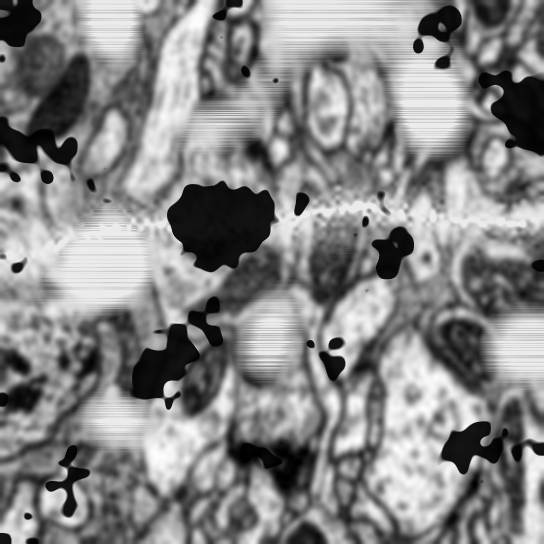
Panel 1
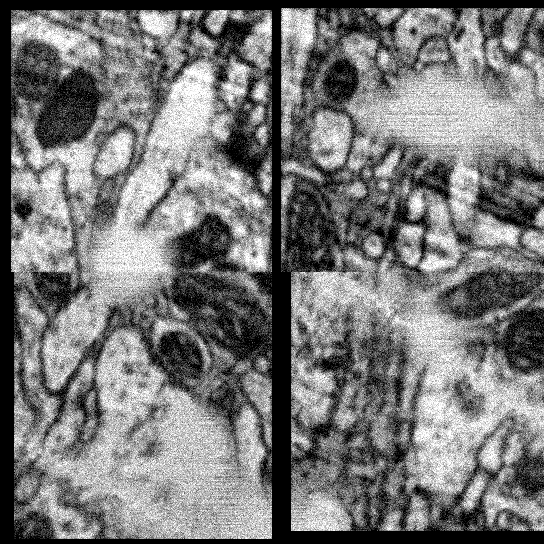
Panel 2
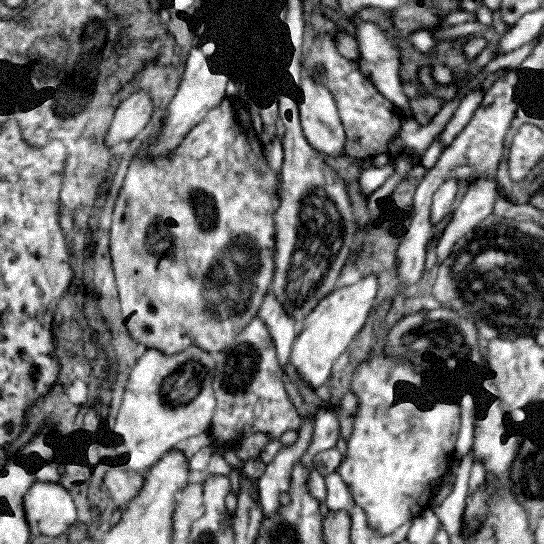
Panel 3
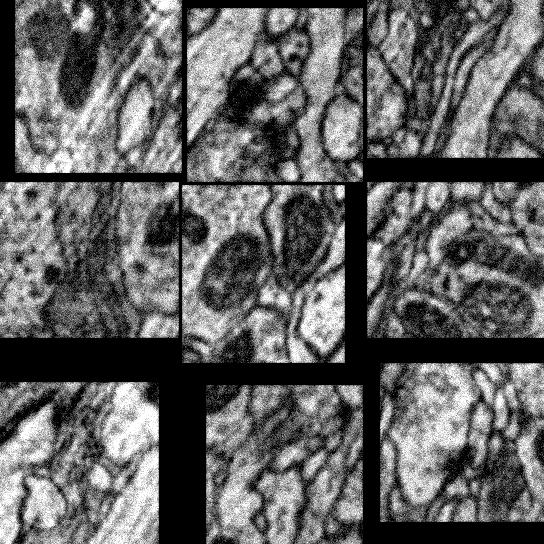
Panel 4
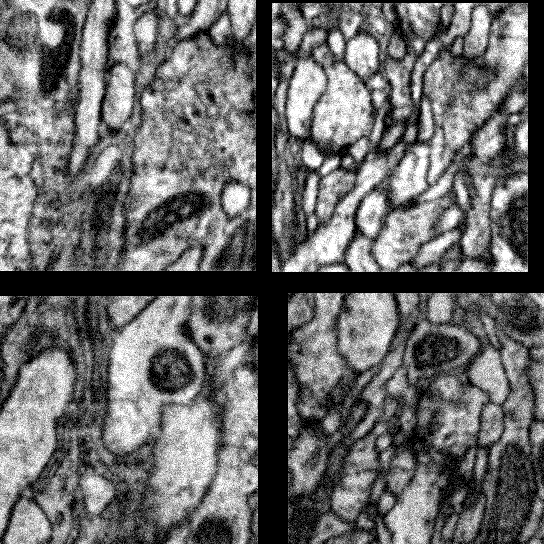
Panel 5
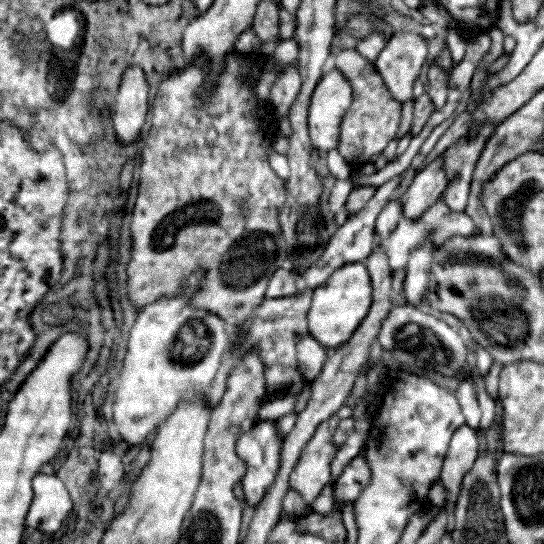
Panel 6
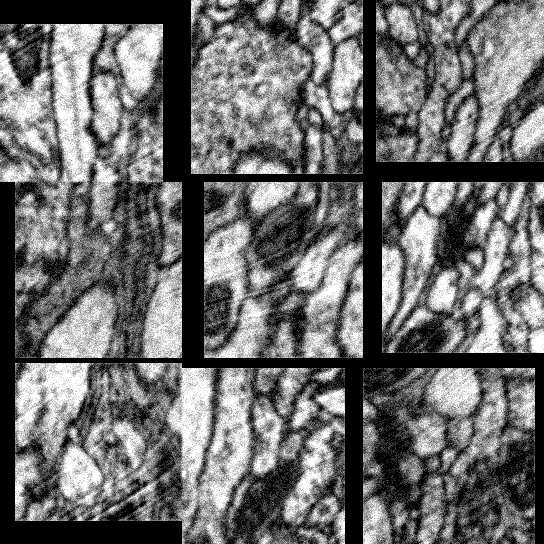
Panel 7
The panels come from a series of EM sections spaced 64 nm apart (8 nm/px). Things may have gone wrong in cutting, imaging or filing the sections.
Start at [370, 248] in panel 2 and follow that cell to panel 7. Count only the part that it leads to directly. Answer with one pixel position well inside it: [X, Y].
[441, 191]

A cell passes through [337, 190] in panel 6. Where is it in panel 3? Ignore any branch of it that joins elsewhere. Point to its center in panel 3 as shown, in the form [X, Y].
[372, 179]

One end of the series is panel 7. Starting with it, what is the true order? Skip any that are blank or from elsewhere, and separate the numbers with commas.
7, 5, 6, 4, 3, 1, 2

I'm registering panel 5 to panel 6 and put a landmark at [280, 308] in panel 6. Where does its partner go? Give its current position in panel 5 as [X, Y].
[298, 345]

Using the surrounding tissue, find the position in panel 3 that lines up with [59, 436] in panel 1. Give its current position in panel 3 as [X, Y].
[31, 437]

